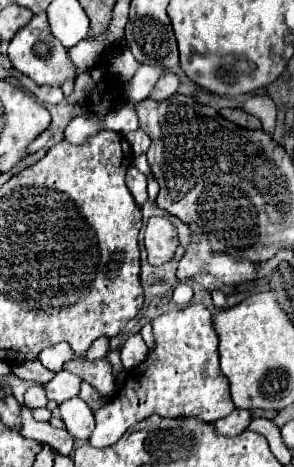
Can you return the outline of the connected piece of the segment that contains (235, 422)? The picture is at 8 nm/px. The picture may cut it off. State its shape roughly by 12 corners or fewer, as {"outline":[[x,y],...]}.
{"outline":[[235,409],[215,421],[221,435],[239,435],[251,423],[251,413]]}

